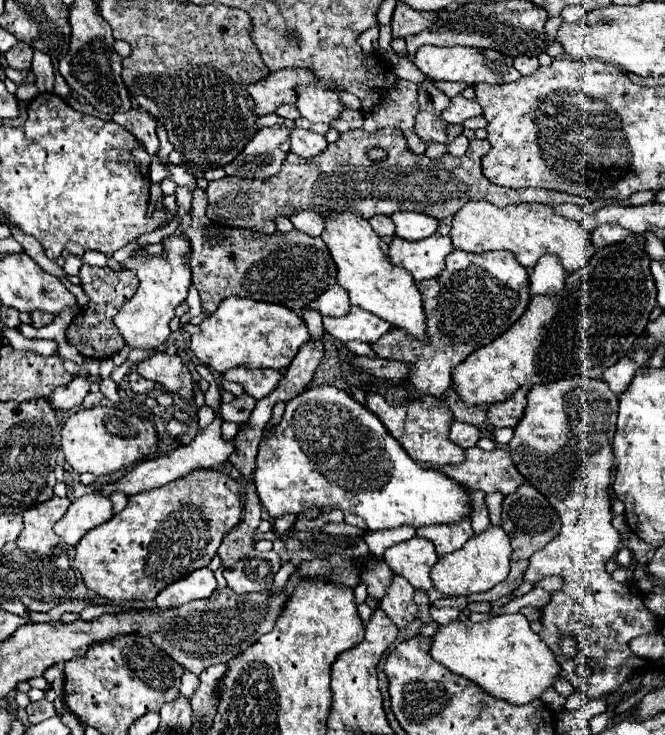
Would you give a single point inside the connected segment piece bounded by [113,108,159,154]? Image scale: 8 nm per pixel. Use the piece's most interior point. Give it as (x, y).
(139, 122)

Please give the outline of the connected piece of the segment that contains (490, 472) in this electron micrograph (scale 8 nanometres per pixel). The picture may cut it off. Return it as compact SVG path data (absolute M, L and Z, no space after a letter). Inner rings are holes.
M475 446L475 448L469 448L469 450L467 450L467 460L465 460L463 464L459 464L459 466L445 466L445 468L439 470L439 472L445 472L447 476L455 478L457 482L465 484L467 488L471 488L471 490L481 490L481 492L485 492L485 494L501 492L503 496L509 496L509 494L513 494L519 486L525 484L525 478L519 474L517 466L513 464L511 454L509 454L507 450L503 450L503 448L491 450L491 452L485 452L485 450L477 448L477 446Z

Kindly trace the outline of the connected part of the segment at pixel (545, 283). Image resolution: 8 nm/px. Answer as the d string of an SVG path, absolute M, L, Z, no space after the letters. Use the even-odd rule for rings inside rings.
M545 254L529 274L531 294L555 296L563 290L563 284L565 274L563 268L559 266L559 258L555 258L553 254Z

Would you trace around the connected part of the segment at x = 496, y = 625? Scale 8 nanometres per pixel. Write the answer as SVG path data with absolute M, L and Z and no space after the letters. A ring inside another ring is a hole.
M503 614L479 624L455 620L441 626L433 636L431 656L447 670L471 680L493 698L515 706L541 698L559 676L555 654L551 654L539 634L529 628L529 620L523 614Z

